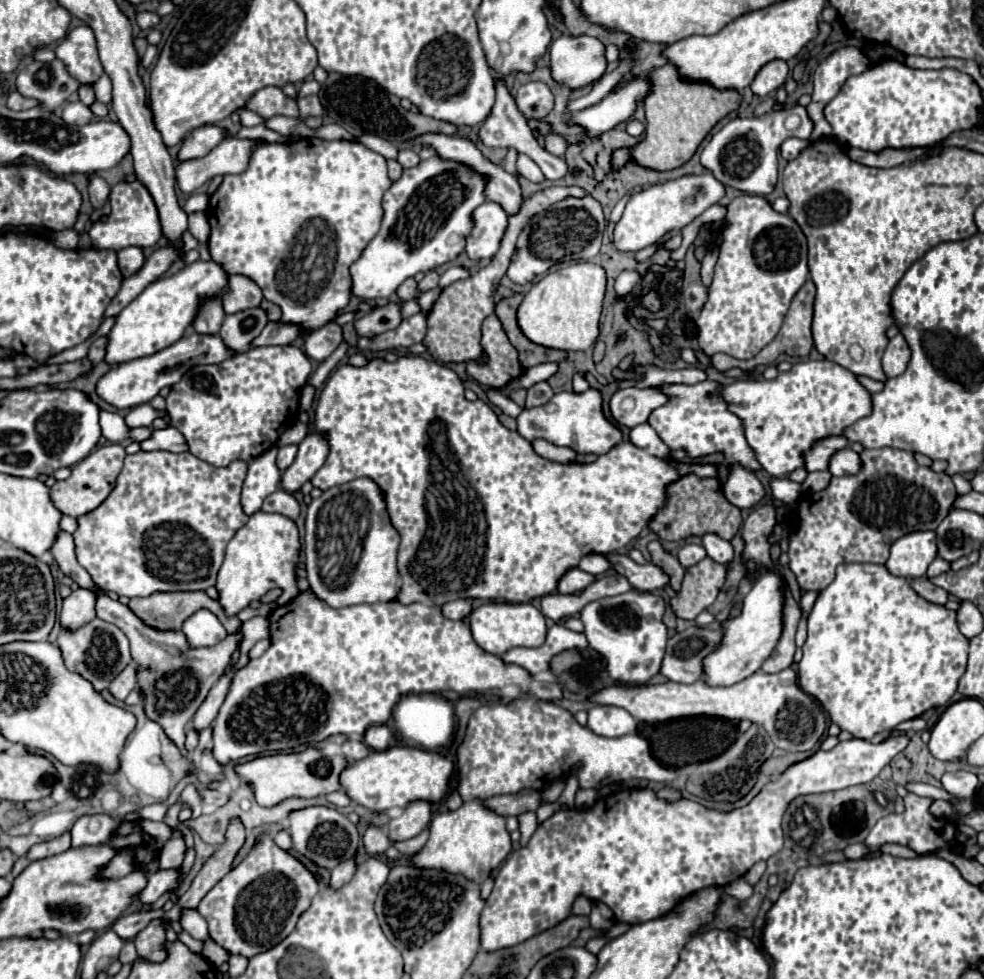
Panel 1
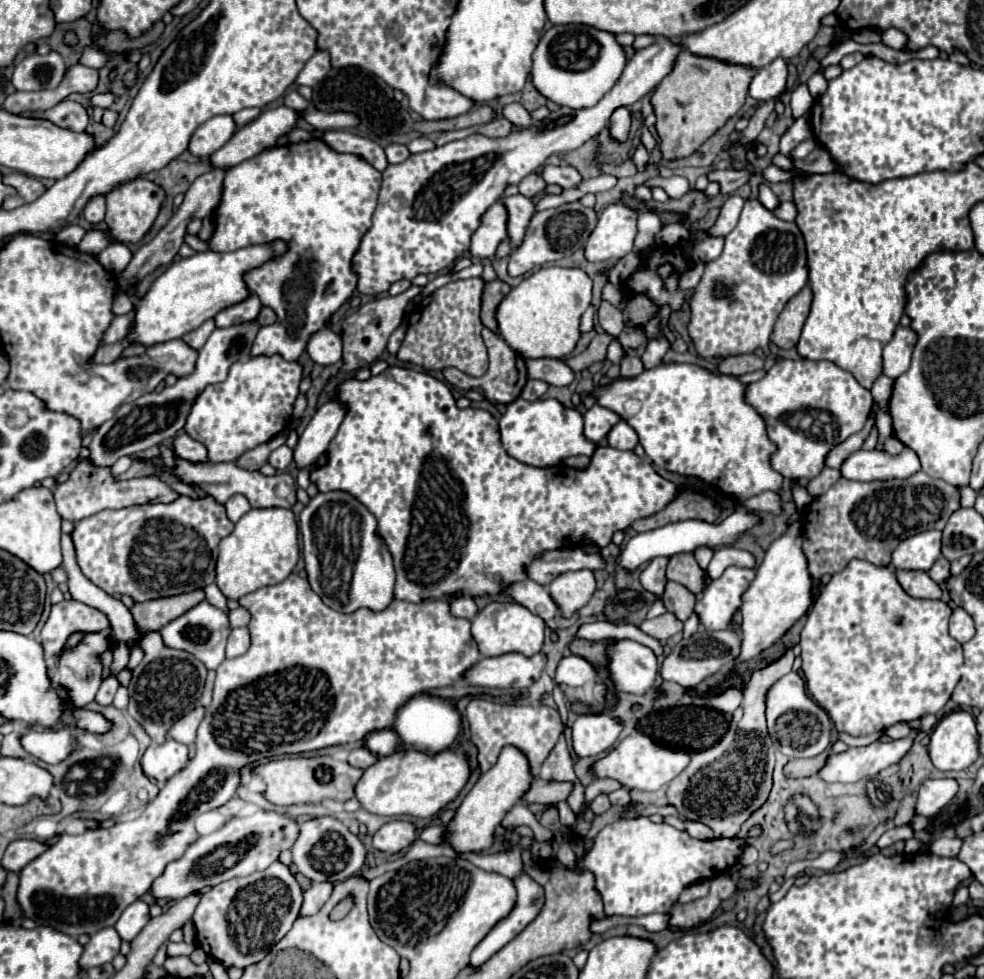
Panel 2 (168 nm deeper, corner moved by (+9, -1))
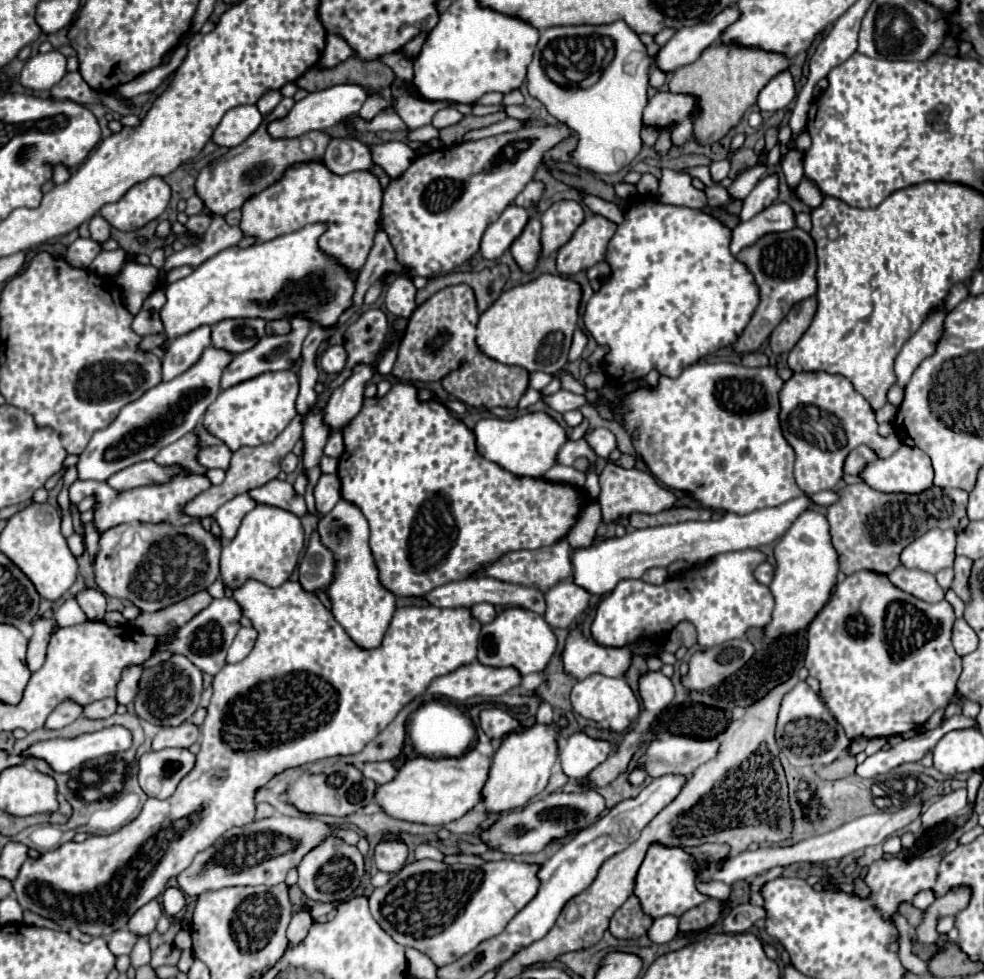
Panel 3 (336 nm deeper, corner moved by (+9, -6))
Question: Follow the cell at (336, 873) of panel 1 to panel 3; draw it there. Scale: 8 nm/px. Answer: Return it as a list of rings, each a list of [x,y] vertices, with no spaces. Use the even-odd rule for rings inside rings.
[[[308,911],[296,913],[296,915],[292,917],[292,921],[290,921],[290,925],[288,925],[288,933],[286,933],[286,937],[288,937],[288,947],[300,945],[300,943],[304,941],[304,937],[306,937],[310,925],[312,925],[312,917],[310,917]]]

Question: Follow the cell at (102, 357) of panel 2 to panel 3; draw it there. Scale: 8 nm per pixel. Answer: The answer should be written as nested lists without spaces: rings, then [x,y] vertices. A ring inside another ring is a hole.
[[[160,333],[160,335],[148,335],[148,337],[142,337],[140,349],[142,349],[142,351],[154,351],[154,349],[158,349],[164,341],[168,341],[168,337],[166,337],[164,333]]]

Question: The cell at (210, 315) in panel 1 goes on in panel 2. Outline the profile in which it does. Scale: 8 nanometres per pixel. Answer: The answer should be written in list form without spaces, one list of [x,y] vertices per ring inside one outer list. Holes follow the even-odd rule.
[[[208,320],[208,322],[204,322],[200,328],[196,328],[196,330],[188,332],[182,340],[184,340],[186,344],[190,344],[192,348],[200,350],[200,348],[204,346],[204,342],[208,340],[208,336],[212,334],[212,330],[214,330],[214,328],[216,328],[216,326],[214,326],[214,320]]]

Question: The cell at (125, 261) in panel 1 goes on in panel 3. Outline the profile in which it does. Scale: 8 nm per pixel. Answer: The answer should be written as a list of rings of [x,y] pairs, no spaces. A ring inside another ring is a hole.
[[[116,249],[116,251],[100,251],[100,255],[92,261],[90,271],[96,271],[96,275],[114,275],[122,269],[124,265],[124,257],[126,251],[124,249]]]

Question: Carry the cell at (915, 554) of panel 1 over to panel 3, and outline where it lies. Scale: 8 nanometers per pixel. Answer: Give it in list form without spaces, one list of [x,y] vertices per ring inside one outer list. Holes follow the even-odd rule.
[[[930,529],[922,537],[914,539],[902,551],[902,565],[908,569],[922,569],[938,573],[954,565],[956,529]]]

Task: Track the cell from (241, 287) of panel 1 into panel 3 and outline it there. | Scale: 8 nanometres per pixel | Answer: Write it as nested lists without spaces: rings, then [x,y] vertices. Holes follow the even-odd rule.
[[[226,319],[212,325],[212,347],[232,355],[252,349],[264,337],[264,319]]]

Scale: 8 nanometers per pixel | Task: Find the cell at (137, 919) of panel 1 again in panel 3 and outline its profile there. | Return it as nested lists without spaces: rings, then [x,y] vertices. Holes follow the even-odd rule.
[[[154,899],[150,903],[146,903],[144,907],[140,907],[132,917],[130,917],[130,923],[128,923],[128,929],[142,935],[142,937],[148,937],[154,929],[156,929],[156,923],[158,919],[162,917],[162,907],[160,903]]]

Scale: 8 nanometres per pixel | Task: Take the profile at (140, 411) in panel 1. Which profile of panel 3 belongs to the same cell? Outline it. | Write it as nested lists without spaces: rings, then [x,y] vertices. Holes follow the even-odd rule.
[[[208,347],[200,357],[200,361],[192,365],[186,373],[168,383],[162,381],[160,385],[146,391],[140,399],[128,403],[106,429],[94,433],[86,449],[80,453],[80,459],[76,463],[78,477],[106,481],[110,475],[114,475],[124,467],[130,467],[138,461],[154,459],[160,447],[166,447],[184,437],[186,433],[194,431],[204,411],[216,401],[220,393],[222,371],[228,367],[232,357],[234,355],[222,349]]]

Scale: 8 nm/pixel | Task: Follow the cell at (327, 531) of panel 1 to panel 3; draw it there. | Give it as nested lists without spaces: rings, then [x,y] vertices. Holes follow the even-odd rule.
[[[340,499],[338,505],[318,521],[318,533],[322,537],[322,543],[334,551],[338,561],[336,581],[328,587],[328,595],[332,599],[332,613],[336,621],[346,629],[346,633],[358,647],[362,649],[380,647],[384,633],[392,621],[392,613],[396,609],[394,607],[396,597],[388,589],[384,589],[378,581],[378,569],[368,547],[370,529],[366,517],[356,505]]]

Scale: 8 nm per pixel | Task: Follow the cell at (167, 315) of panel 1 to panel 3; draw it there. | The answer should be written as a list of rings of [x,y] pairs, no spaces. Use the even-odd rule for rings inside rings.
[[[314,223],[300,231],[278,235],[276,239],[256,243],[250,247],[228,247],[220,251],[216,257],[198,265],[188,277],[172,283],[166,291],[168,301],[160,311],[164,333],[168,335],[168,339],[186,335],[202,325],[214,325],[218,321],[238,319],[238,317],[276,321],[276,319],[290,319],[290,317],[300,315],[324,329],[334,329],[340,315],[352,307],[356,275],[352,275],[334,257],[324,255],[324,251],[320,251],[318,239],[326,229],[328,229],[328,223]]]

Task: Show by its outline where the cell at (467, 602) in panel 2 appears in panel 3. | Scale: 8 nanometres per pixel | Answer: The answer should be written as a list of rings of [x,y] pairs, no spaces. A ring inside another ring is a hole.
[[[478,603],[472,607],[472,615],[480,623],[492,623],[492,619],[496,619],[496,607],[492,603]]]

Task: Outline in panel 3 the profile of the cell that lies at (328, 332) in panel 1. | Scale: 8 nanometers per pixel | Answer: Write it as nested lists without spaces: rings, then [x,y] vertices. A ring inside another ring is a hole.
[[[332,345],[328,347],[322,357],[320,357],[320,365],[326,373],[340,373],[344,369],[344,363],[346,363],[346,349],[342,345]]]

